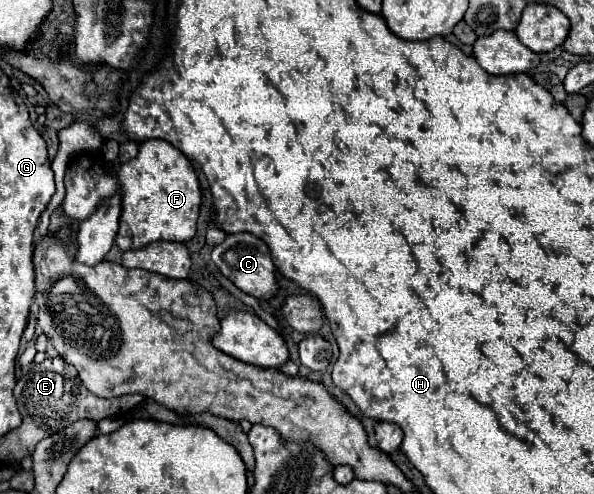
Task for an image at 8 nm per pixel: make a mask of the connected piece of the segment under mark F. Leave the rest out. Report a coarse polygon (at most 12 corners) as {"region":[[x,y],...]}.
{"region":[[163,139],[121,165],[121,251],[197,231],[193,165]]}

